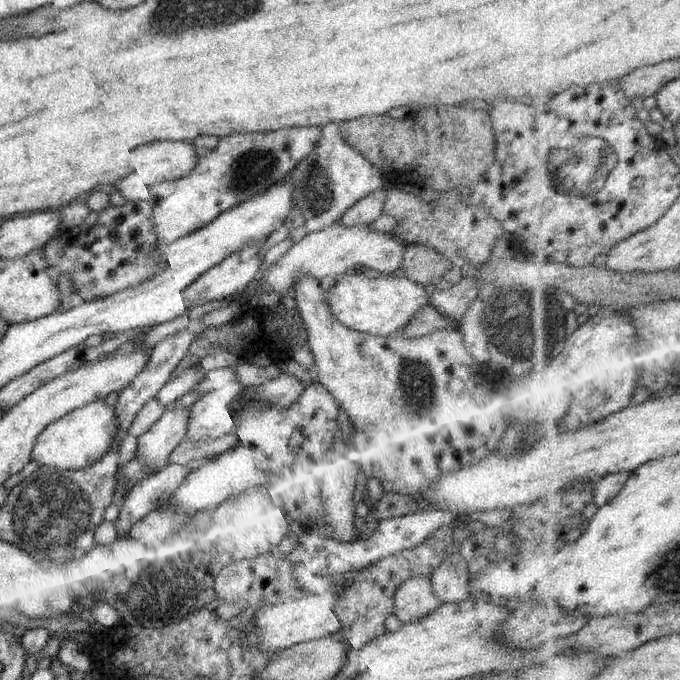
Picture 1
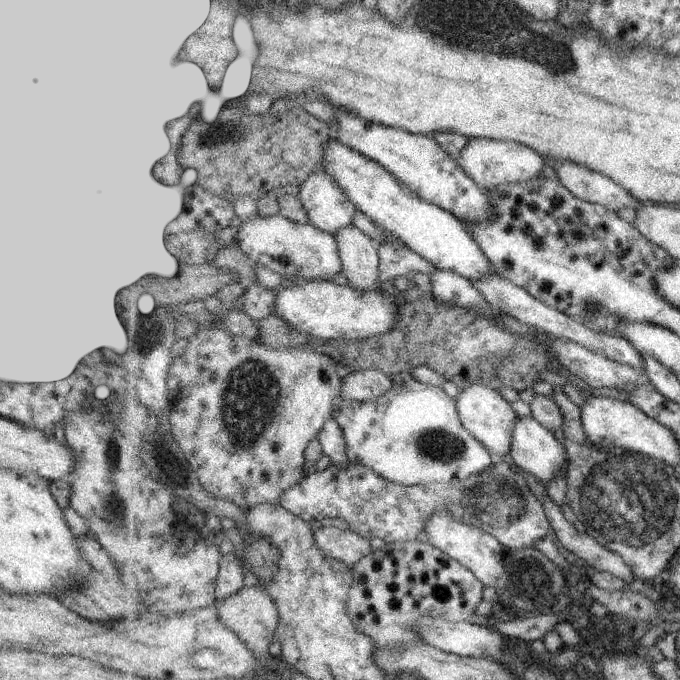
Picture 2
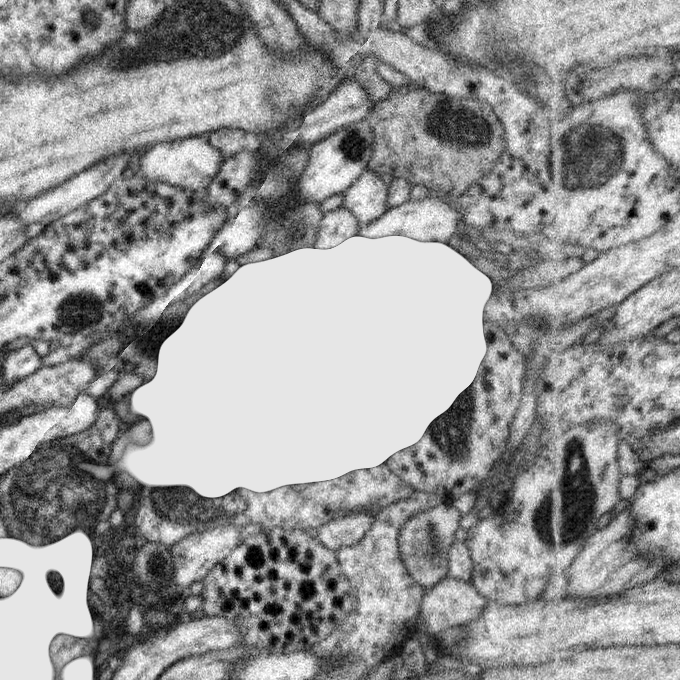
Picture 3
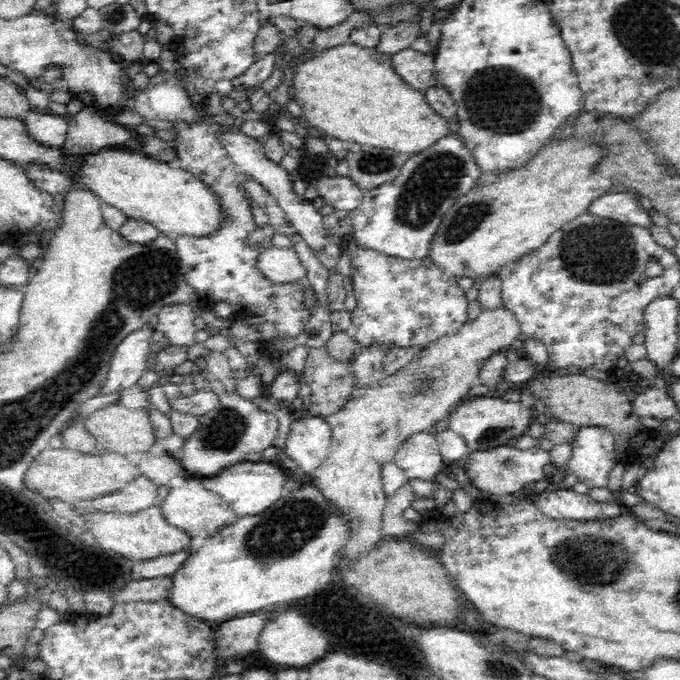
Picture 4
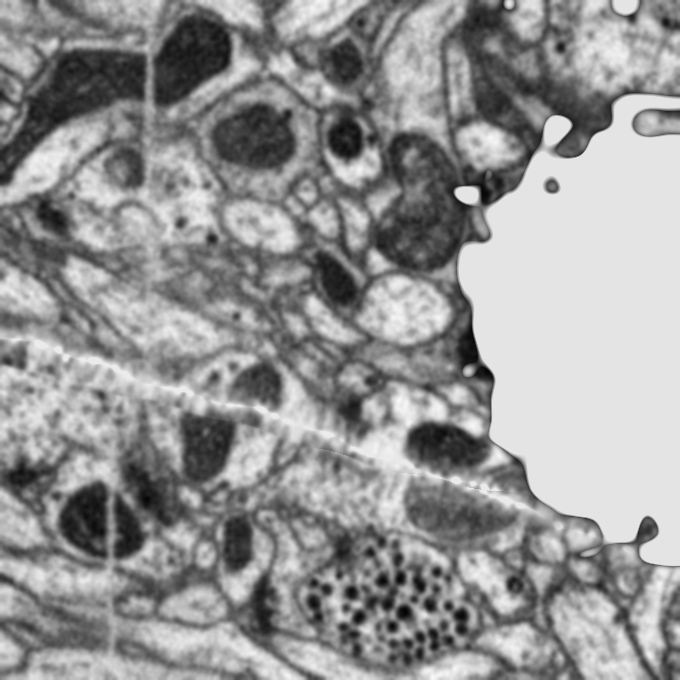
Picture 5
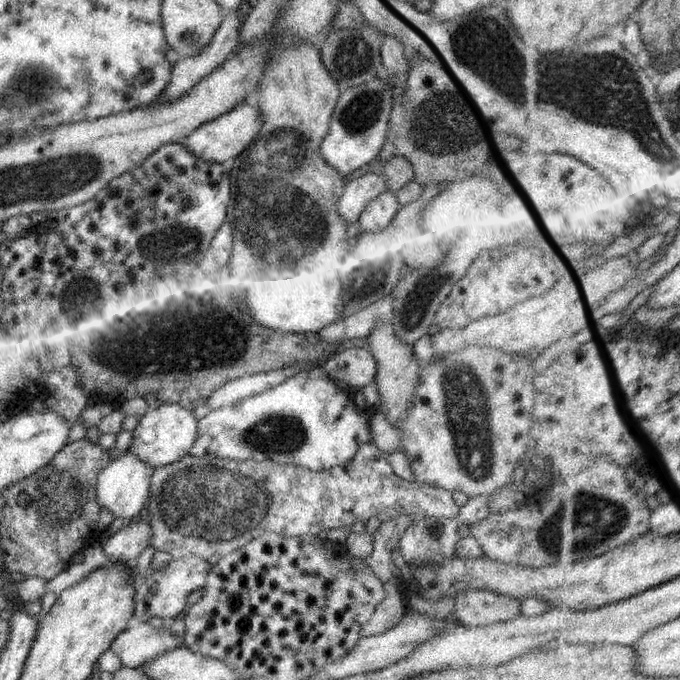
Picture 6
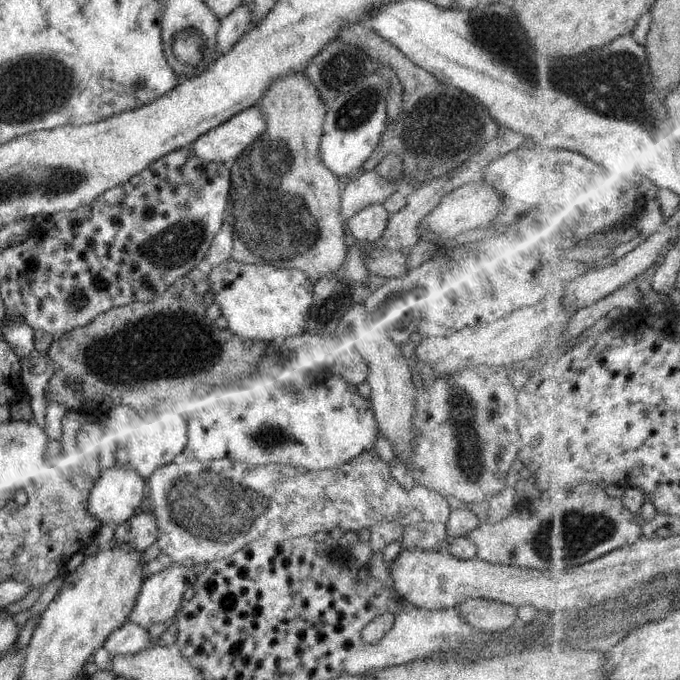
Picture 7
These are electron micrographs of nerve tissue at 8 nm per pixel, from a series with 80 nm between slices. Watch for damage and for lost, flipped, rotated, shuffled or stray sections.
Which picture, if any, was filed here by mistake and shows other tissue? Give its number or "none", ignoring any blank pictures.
4

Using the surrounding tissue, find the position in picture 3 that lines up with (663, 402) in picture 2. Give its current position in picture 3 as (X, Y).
(9, 410)

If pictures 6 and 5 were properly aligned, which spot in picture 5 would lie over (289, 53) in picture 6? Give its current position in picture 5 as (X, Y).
(413, 63)

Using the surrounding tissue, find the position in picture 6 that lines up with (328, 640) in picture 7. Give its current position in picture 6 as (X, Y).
(333, 638)

